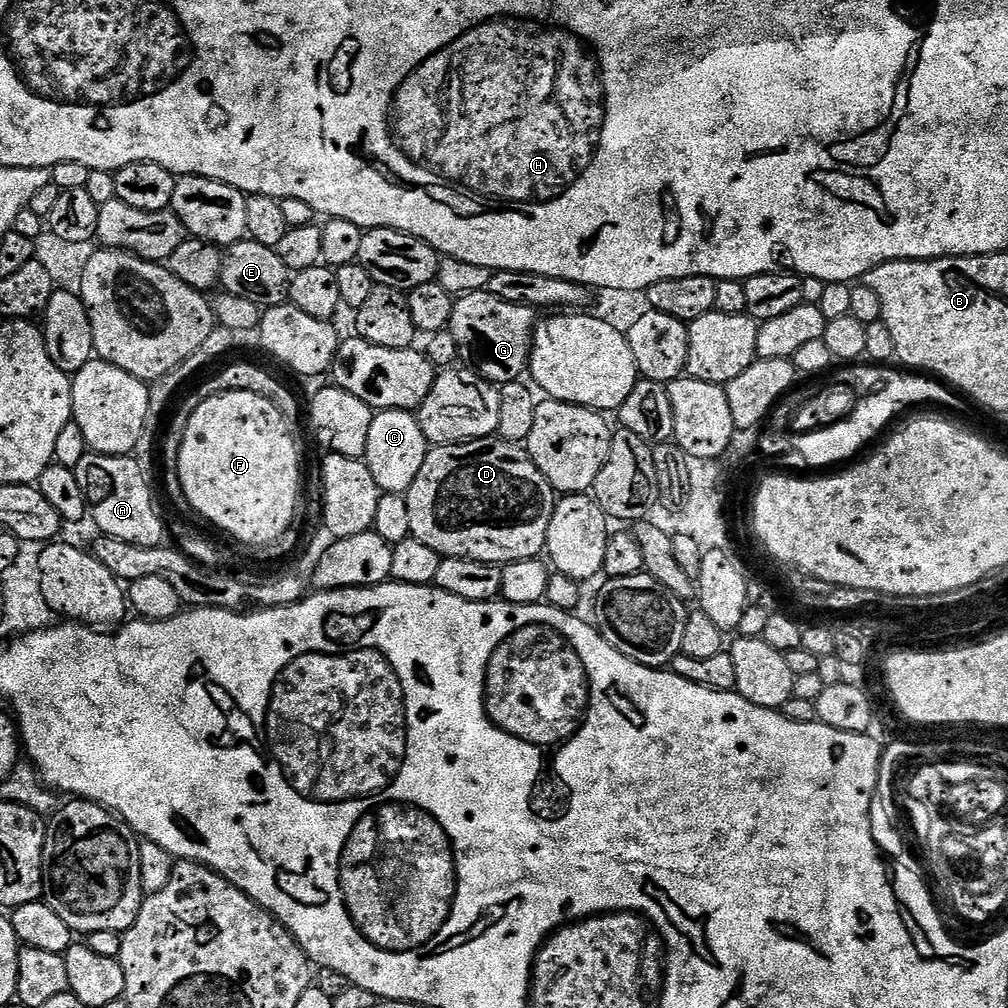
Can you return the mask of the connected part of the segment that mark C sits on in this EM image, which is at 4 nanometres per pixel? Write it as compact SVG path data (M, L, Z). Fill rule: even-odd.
M402 410L377 411L370 422L370 438L366 438L366 454L362 459L368 465L370 474L374 474L374 482L381 493L406 494L410 486L414 486L418 470L422 470L422 462L426 462L429 447L419 419L413 413Z

